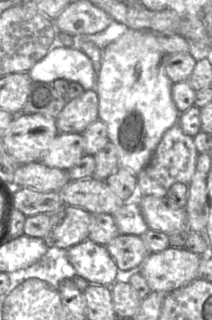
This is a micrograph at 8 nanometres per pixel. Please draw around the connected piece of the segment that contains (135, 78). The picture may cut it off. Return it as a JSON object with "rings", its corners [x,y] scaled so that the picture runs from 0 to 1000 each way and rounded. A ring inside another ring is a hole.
{"rings":[[[599,91],[481,153],[453,256],[462,372],[505,394],[561,522],[637,547],[708,506],[764,425],[854,356],[807,300],[816,256],[769,216],[769,172],[726,100],[632,91]]]}

